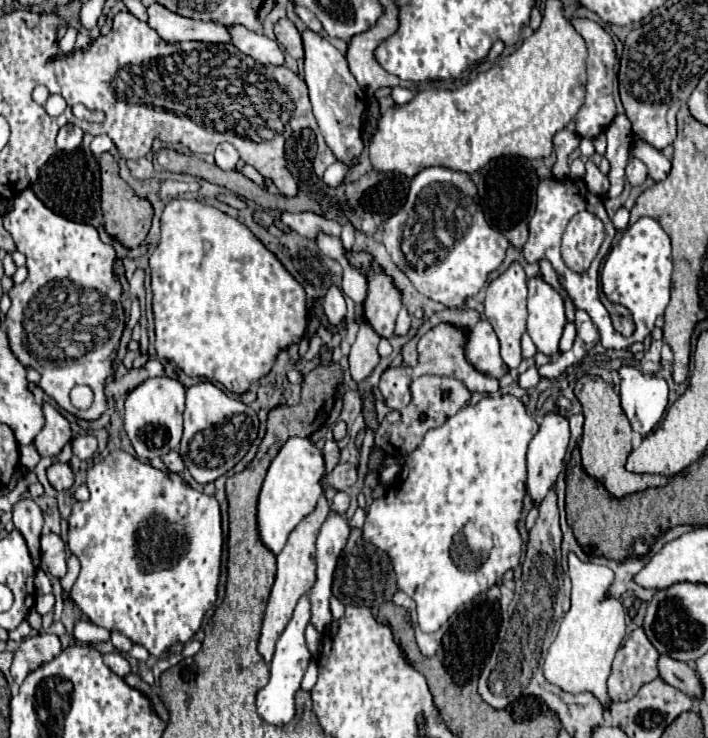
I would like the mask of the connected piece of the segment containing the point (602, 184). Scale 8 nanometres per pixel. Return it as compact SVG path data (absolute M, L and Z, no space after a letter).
M588 160L588 162L586 162L584 182L586 182L588 190L590 190L592 194L598 194L598 196L600 196L600 194L604 194L604 192L608 190L608 186L610 186L610 182L608 182L606 174L602 174L602 172L598 170L598 166L596 166L592 160Z

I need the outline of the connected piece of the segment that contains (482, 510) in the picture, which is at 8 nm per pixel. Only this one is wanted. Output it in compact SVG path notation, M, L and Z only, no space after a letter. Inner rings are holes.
M510 394L486 396L474 406L464 406L458 414L450 416L444 426L428 430L418 450L406 456L404 468L396 482L388 488L386 496L374 500L368 508L362 538L388 554L394 566L398 590L406 592L418 606L418 624L422 632L436 632L458 606L478 594L484 594L504 576L506 570L516 568L520 562L522 540L518 534L518 520L526 494L526 448L536 432L538 424L528 416L520 398ZM470 520L480 522L480 528L486 528L486 534L494 538L494 548L478 570L466 572L452 562L450 544L452 536L458 534Z

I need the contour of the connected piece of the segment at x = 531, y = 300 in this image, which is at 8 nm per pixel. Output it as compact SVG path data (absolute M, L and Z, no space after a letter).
M540 276L528 280L528 334L538 352L546 356L558 354L564 326L566 316L560 294Z

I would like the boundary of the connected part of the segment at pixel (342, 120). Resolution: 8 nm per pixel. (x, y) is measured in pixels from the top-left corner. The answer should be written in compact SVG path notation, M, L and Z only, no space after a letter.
M310 30L302 32L302 40L306 50L304 80L310 90L310 102L314 108L316 122L336 160L350 164L364 150L360 130L362 130L362 114L366 108L366 94L350 74L344 54L340 54L328 40Z

